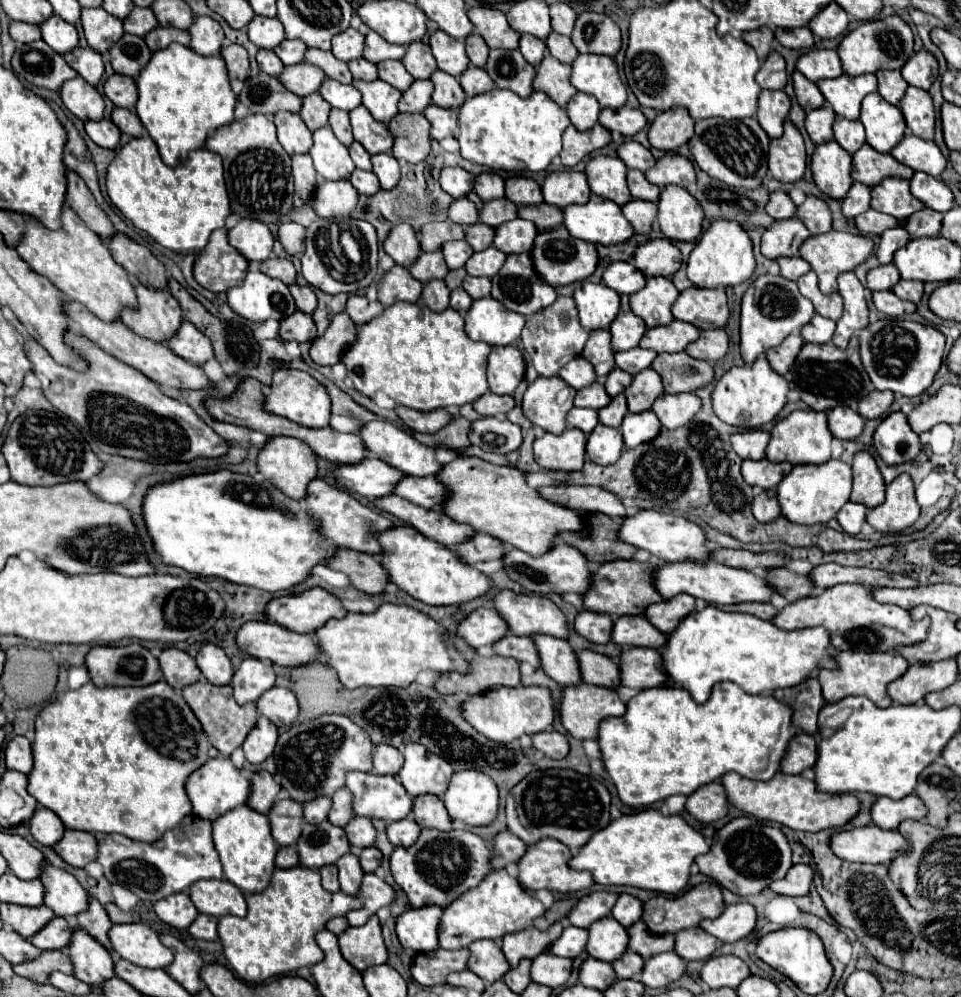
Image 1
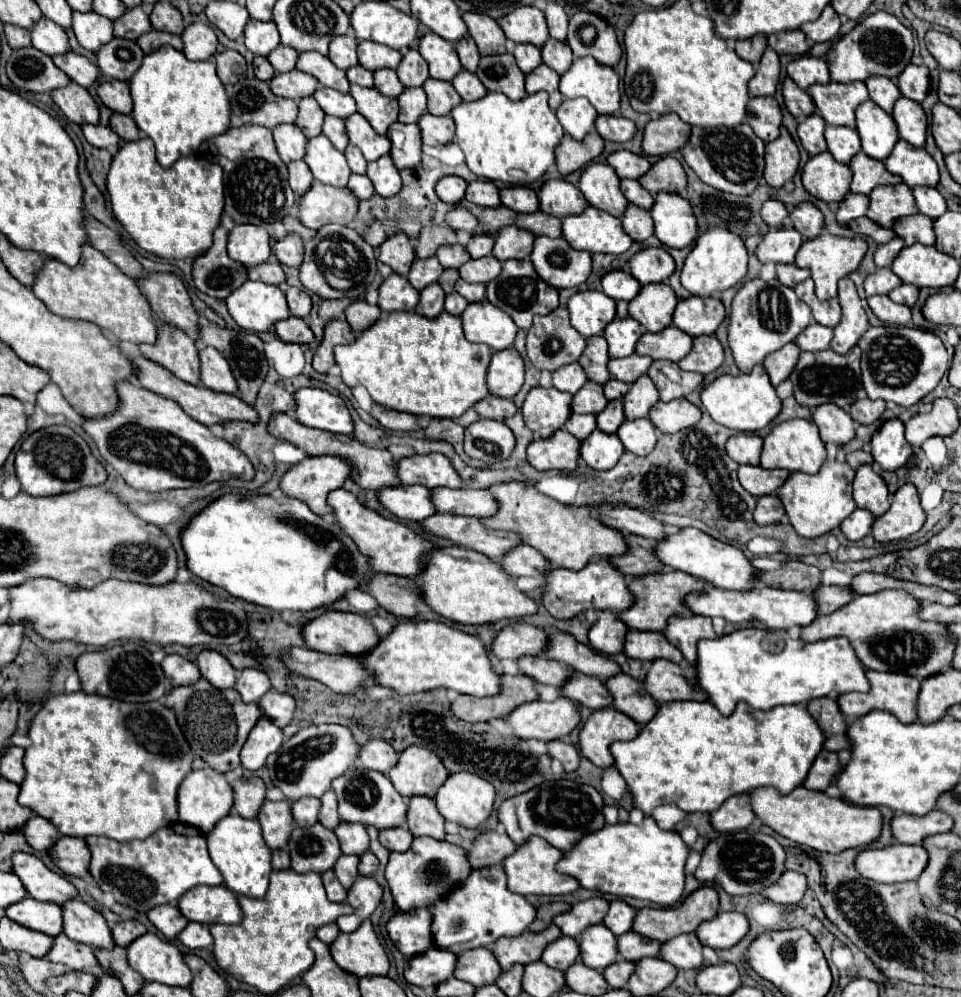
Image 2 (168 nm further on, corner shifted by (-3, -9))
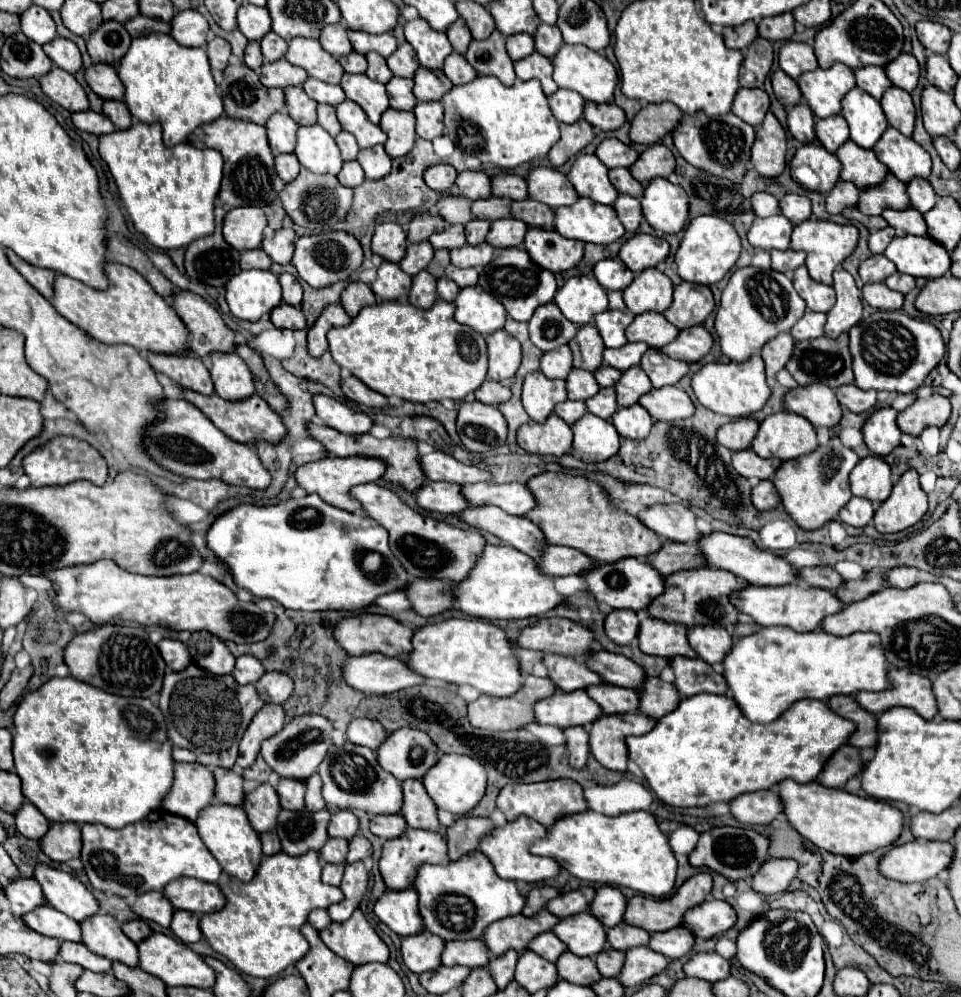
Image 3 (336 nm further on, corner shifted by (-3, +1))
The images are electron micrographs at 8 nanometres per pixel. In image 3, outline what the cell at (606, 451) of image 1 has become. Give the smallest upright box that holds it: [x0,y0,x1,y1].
[572,414,620,462]

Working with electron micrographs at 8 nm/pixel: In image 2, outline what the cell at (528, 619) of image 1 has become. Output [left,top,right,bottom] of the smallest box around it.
[544,632,622,682]

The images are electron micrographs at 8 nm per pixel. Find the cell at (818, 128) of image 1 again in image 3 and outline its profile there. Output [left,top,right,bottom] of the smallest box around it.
[788,104,816,144]

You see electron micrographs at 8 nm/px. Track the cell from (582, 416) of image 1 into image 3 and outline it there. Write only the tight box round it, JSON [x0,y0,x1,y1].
[554,400,588,424]

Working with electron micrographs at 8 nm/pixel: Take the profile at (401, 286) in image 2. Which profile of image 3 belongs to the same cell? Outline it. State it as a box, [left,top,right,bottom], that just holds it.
[372,260,412,300]

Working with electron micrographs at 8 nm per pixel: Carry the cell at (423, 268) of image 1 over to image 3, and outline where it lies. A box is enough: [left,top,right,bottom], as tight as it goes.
[400,240,434,276]

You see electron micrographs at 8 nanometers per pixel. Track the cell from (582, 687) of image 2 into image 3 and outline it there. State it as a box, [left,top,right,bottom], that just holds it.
[586,684,638,714]

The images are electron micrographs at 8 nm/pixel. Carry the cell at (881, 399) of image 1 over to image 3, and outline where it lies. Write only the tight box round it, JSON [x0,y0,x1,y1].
[836,384,876,414]

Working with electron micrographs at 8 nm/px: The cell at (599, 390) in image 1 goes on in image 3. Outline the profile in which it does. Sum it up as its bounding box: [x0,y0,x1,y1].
[566,368,600,400]

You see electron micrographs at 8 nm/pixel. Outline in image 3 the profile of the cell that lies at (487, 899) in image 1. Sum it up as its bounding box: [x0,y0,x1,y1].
[414,850,526,940]

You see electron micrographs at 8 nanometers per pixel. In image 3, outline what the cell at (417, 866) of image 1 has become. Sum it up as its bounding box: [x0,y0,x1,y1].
[380,828,450,890]

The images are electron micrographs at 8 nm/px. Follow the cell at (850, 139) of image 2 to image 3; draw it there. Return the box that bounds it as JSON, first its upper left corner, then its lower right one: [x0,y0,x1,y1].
[814,114,850,152]

